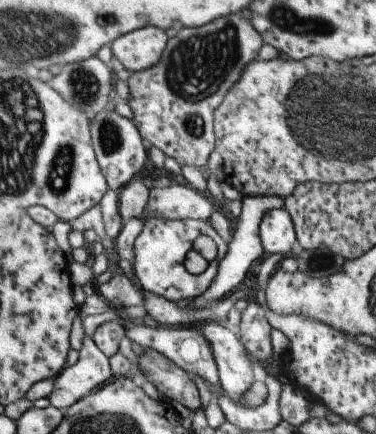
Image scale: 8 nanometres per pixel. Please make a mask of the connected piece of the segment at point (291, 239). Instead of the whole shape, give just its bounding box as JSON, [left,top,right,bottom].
[260,208,299,261]

